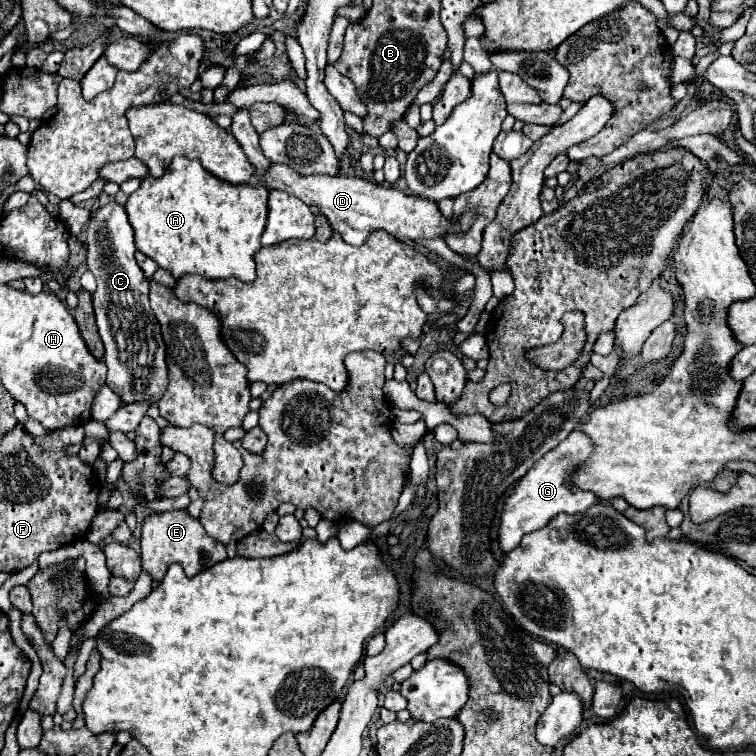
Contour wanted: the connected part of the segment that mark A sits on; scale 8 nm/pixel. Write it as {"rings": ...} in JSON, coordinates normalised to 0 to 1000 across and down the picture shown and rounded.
{"rings":[[[230,206],[214,235],[188,235],[185,249],[167,265],[167,280],[180,310],[180,328],[201,341],[212,354],[225,357],[230,368],[265,362],[278,370],[310,365],[320,373],[333,373],[339,368],[339,349],[333,339],[344,331],[344,312],[354,286],[352,267],[354,249],[336,243],[302,243],[272,228],[262,212]]]}

